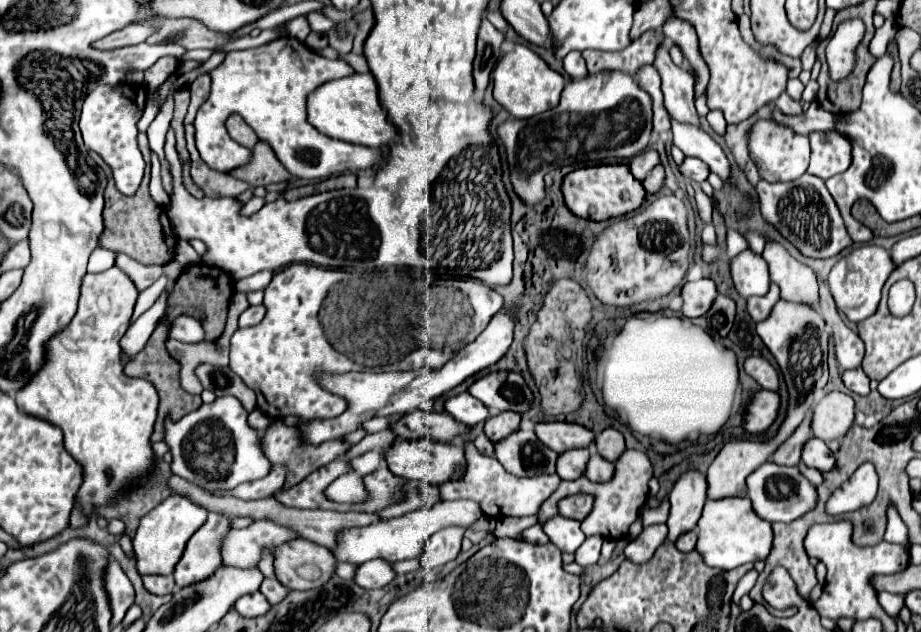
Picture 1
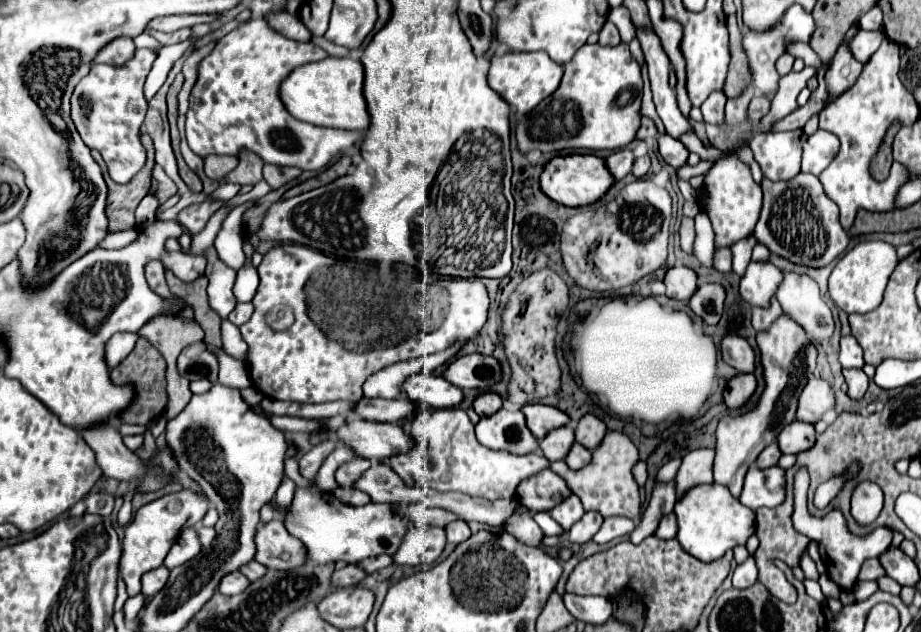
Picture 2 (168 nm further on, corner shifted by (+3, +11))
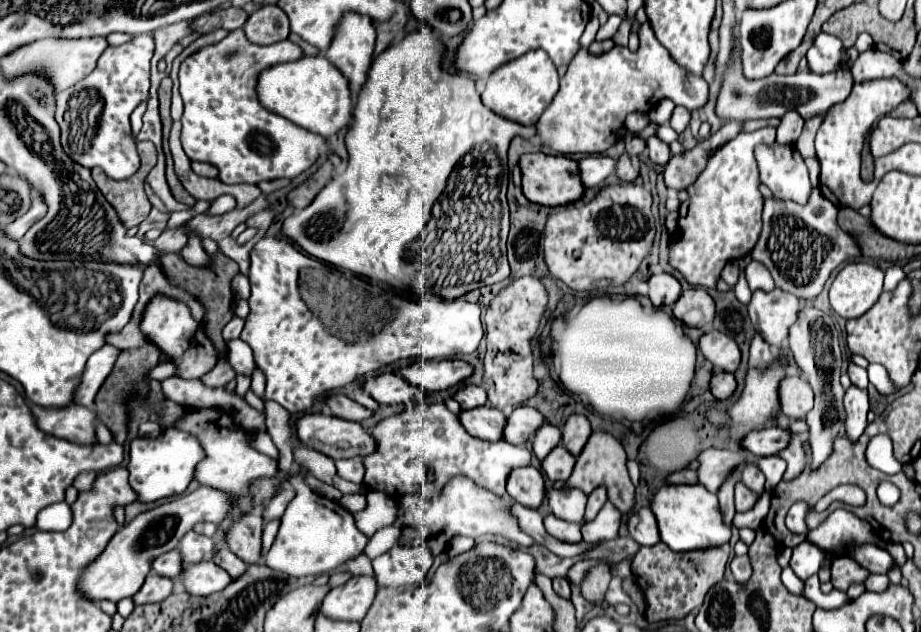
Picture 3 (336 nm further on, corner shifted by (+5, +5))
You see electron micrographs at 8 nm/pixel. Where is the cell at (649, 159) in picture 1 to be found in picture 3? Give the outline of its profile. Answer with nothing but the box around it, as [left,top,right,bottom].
[580,155,616,187]

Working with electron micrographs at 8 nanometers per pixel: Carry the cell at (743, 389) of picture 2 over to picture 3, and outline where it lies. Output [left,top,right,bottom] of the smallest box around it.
[710,371,736,401]

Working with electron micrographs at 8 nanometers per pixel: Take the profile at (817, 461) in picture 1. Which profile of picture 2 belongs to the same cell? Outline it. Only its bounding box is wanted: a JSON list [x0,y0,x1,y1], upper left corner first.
[776,421,814,455]

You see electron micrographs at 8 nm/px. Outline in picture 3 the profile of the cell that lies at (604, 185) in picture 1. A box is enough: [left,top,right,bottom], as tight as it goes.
[520,153,586,207]

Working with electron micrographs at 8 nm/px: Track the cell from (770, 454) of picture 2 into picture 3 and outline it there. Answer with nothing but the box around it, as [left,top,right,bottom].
[742,463,764,493]

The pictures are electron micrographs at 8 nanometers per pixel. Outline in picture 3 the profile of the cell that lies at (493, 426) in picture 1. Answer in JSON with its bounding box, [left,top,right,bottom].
[454,385,488,409]

